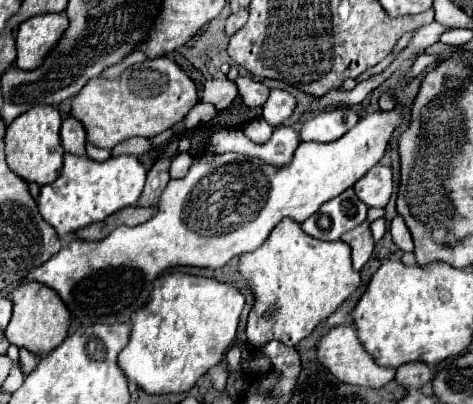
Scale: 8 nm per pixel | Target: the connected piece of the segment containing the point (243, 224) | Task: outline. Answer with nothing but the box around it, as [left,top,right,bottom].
[23,112,401,324]

